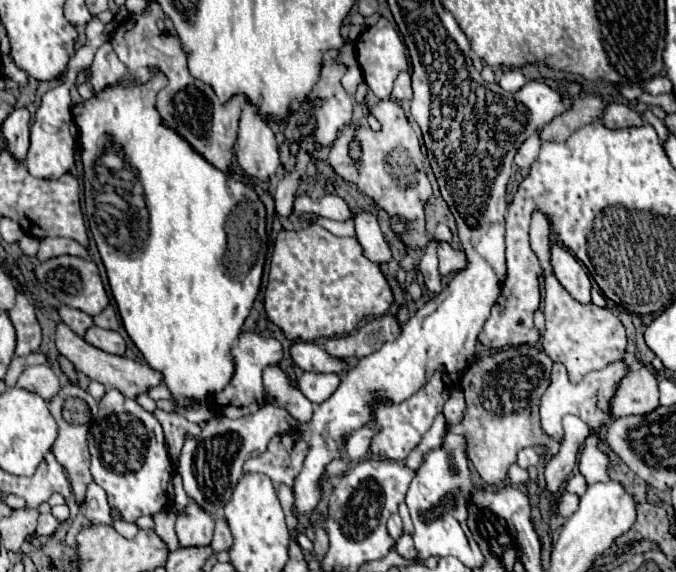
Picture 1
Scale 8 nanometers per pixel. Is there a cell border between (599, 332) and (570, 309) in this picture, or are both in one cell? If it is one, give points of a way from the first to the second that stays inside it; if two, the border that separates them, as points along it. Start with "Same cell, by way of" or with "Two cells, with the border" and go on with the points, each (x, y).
Same cell, by way of (582, 326)

